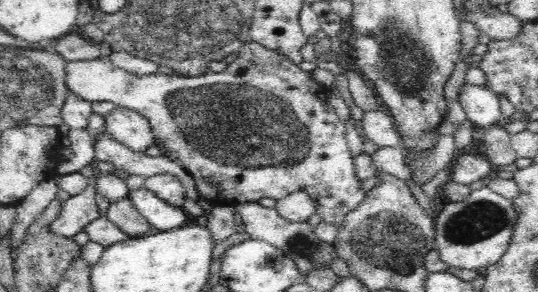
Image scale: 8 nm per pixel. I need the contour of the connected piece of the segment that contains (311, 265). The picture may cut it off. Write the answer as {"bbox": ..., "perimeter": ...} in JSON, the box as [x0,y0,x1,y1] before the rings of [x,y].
{"bbox":[235,202,338,276],"perimeter":[[[244,202],[235,206],[236,212],[242,216],[242,222],[251,239],[267,242],[281,251],[285,251],[300,270],[301,275],[307,276],[311,269],[328,266],[335,256],[338,256],[334,244],[321,243],[314,233],[314,228],[305,222],[291,222],[283,218],[275,207],[267,208],[257,202]]]}

